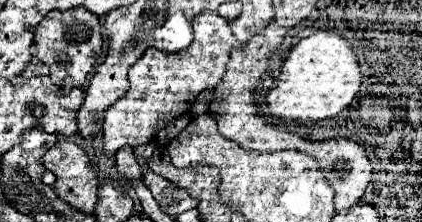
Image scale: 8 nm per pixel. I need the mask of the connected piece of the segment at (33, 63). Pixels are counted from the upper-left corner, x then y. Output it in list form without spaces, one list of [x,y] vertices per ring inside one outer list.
[[[31,57],[29,65],[25,67],[25,71],[21,73],[23,77],[37,77],[37,75],[49,75],[49,67],[45,67],[45,63],[39,63],[37,57]]]

